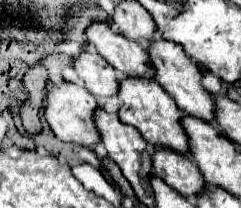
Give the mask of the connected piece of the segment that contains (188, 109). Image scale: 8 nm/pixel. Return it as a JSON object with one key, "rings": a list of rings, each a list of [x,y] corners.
{"rings":[[[155,39],[149,41],[149,59],[151,65],[155,67],[155,81],[175,99],[177,107],[193,117],[201,117],[203,121],[211,121],[213,119],[213,103],[211,103],[211,95],[209,91],[201,85],[201,71],[197,69],[197,65],[185,55],[183,47],[179,43],[167,41],[167,39]]]}

